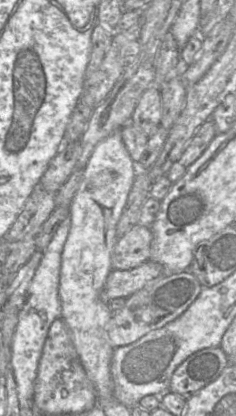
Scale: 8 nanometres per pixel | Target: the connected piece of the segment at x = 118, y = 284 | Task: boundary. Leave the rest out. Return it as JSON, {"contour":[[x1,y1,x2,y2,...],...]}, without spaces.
{"contour":[[148,260,130,270,112,270,101,292,101,300,108,303,116,298,128,298,165,274,163,266]]}

